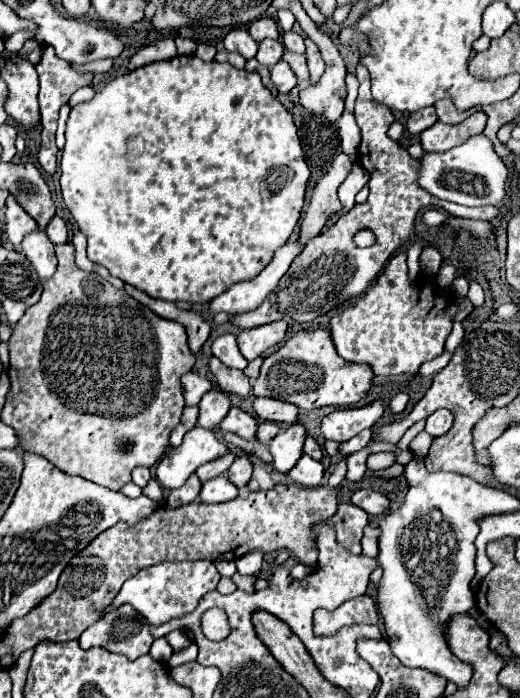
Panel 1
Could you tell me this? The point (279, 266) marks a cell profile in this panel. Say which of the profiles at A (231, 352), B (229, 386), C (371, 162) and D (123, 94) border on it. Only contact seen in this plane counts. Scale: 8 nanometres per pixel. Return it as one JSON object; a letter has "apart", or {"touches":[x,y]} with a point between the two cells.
{"A":"apart","B":"apart","C":{"touches":[275,287]},"D":{"touches":[250,278]}}

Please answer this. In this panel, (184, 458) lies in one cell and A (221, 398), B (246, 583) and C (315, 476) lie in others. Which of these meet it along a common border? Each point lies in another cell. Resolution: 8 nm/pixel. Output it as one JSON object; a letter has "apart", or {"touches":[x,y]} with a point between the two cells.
{"A":{"touches":[204,426]},"B":"apart","C":"apart"}

